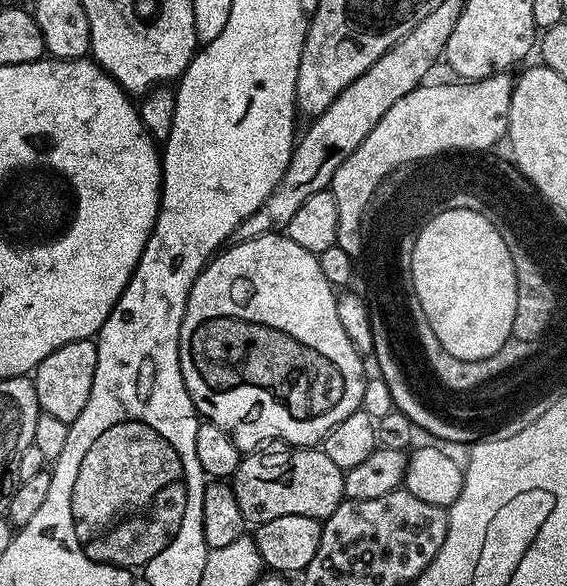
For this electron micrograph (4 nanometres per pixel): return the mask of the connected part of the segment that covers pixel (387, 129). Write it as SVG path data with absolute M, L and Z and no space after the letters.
M502 72L492 74L490 78L452 80L441 82L438 86L422 84L387 108L379 124L367 132L363 144L359 144L359 148L355 148L355 152L351 152L351 156L335 168L331 189L335 196L335 208L339 208L336 245L343 248L343 252L360 255L360 221L380 182L393 169L408 162L436 159L450 152L481 152L479 150L485 150L506 137L515 85L514 79L509 76Z

